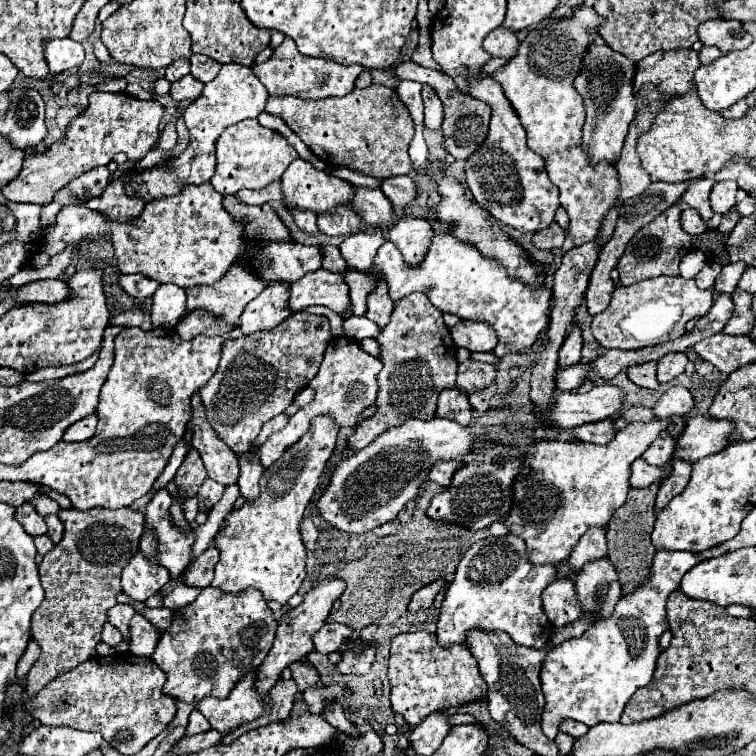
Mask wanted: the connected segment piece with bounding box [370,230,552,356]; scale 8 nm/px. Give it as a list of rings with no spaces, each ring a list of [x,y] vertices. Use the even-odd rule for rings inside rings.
[[[434,230],[428,252],[418,266],[408,266],[400,250],[394,248],[390,240],[384,242],[370,270],[388,284],[394,302],[412,292],[424,292],[440,312],[450,312],[458,318],[486,320],[496,328],[500,338],[500,356],[512,352],[530,354],[538,334],[548,326],[552,290],[546,284],[538,284],[538,288],[526,286],[520,278],[512,278],[498,260],[486,258],[474,244],[456,238],[450,230]]]

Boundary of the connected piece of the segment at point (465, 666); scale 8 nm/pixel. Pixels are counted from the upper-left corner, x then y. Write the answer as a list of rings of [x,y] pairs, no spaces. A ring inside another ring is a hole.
[[[410,632],[398,634],[392,640],[388,680],[391,685],[392,710],[414,726],[440,708],[462,706],[476,702],[486,696],[486,682],[478,672],[478,664],[464,644],[440,646],[432,632]],[[426,678],[426,680],[414,680]]]

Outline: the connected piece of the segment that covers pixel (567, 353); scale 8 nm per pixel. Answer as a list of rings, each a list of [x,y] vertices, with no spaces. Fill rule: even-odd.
[[[574,328],[560,348],[558,370],[568,368],[572,364],[578,364],[580,362],[580,350],[582,350],[582,332],[580,332],[580,328]]]

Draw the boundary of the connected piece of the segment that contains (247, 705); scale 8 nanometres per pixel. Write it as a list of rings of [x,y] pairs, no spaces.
[[[248,672],[236,688],[230,692],[228,698],[206,698],[196,704],[196,708],[204,714],[204,718],[210,722],[210,726],[222,734],[232,732],[234,728],[254,722],[258,716],[268,714],[270,708],[266,706],[268,696],[260,696],[254,688],[256,672]]]

